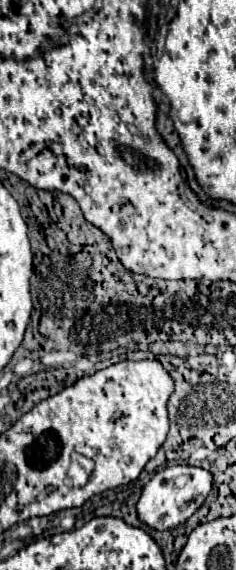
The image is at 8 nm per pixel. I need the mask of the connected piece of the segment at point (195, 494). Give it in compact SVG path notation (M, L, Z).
M170 466L154 474L144 486L138 500L138 516L142 522L156 530L168 530L184 524L206 500L212 490L212 474L198 466Z

